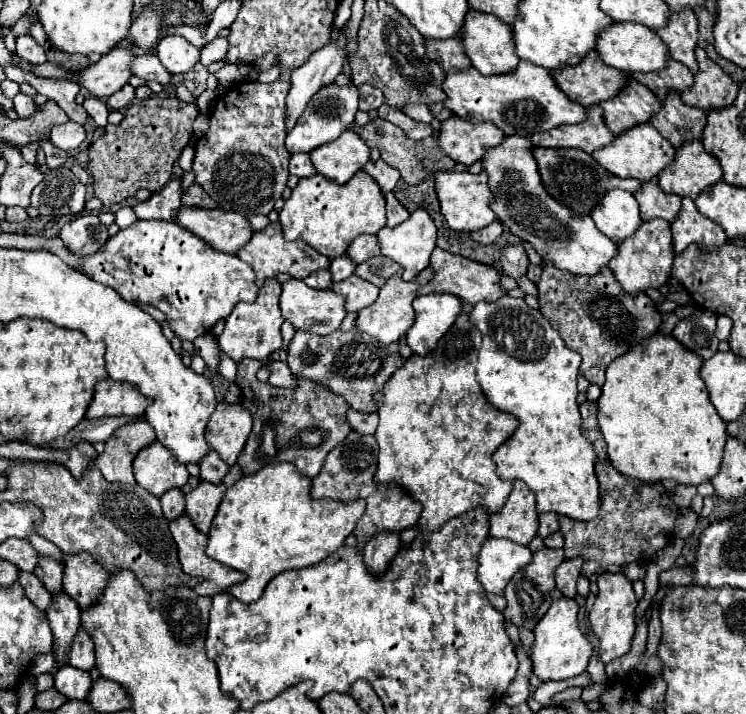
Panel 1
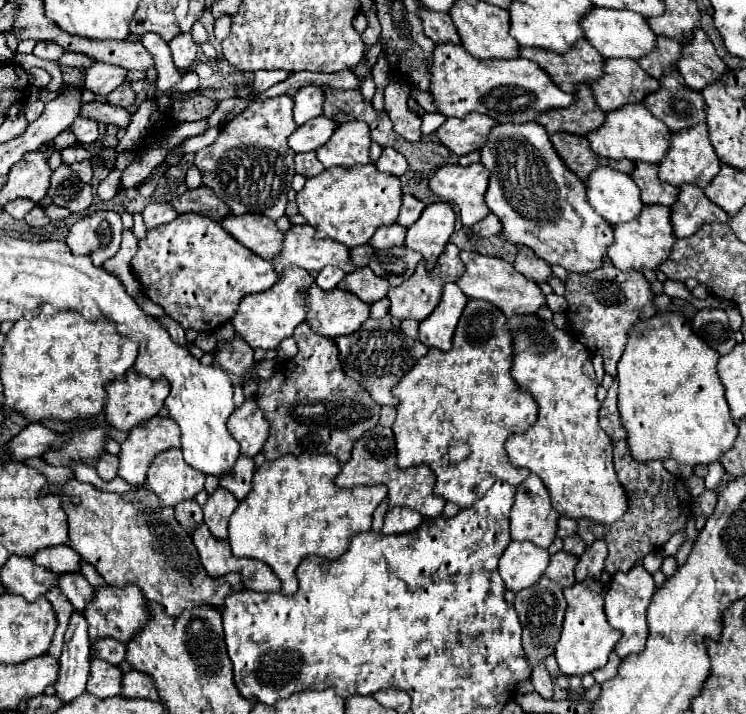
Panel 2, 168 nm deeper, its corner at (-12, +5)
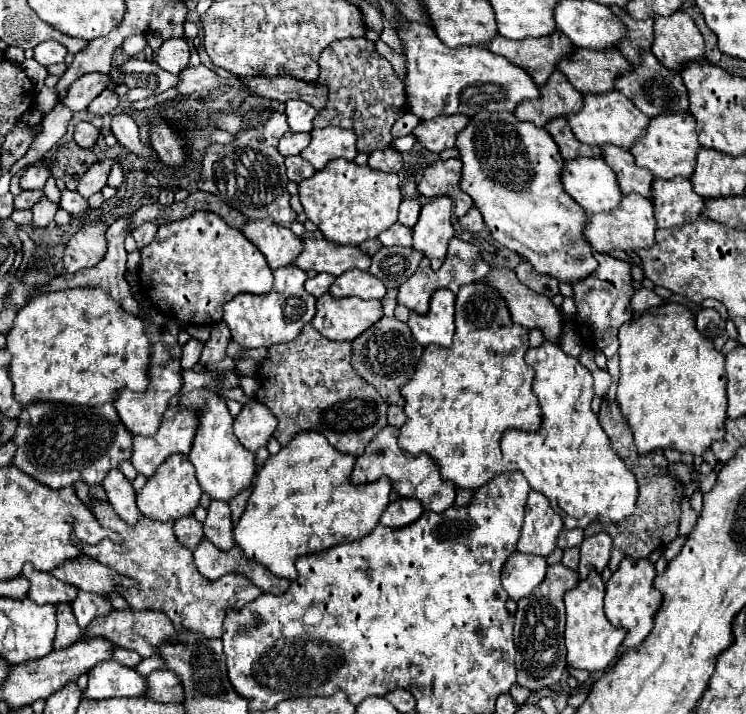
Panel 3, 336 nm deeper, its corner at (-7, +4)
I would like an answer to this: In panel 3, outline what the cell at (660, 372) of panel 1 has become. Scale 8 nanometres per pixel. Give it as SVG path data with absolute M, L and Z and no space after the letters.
M665 303L643 313L635 313L631 323L619 327L619 359L621 377L617 383L617 405L627 419L637 451L651 453L655 449L665 449L667 445L691 455L703 455L715 439L725 435L725 371L723 353L713 349L709 339L695 329L695 317L689 309L677 303Z

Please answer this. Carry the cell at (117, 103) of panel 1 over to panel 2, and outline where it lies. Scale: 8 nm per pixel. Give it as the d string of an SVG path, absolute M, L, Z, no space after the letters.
M124 82L124 84L122 84L122 86L118 86L114 92L110 92L104 100L106 100L108 104L112 104L112 106L130 108L130 106L134 104L134 98L136 98L136 94L134 94L132 86L130 86L128 82Z

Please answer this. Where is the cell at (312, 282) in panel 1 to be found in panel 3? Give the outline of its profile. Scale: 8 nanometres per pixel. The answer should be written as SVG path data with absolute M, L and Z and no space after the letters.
M317 273L317 275L313 275L311 279L307 279L305 289L307 289L313 297L321 297L323 293L329 291L329 287L331 287L333 281L335 281L335 275L331 275L331 273Z

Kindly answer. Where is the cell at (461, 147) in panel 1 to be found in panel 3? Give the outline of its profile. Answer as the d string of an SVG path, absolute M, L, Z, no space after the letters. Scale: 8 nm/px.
M443 115L439 119L421 121L419 127L415 127L413 135L425 149L441 153L445 149L455 147L455 139L467 127L467 123L469 119L463 115L449 115L449 117Z

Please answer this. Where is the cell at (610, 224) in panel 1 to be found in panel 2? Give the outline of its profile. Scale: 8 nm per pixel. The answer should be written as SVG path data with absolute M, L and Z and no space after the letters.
M600 166L588 176L586 198L590 206L610 224L636 218L644 206L640 200L640 188L634 180L610 166Z

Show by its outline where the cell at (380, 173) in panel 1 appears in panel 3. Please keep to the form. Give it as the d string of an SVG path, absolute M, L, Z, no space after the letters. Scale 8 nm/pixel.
M387 147L369 155L369 167L377 171L385 171L385 173L397 173L403 167L403 159L399 151Z

